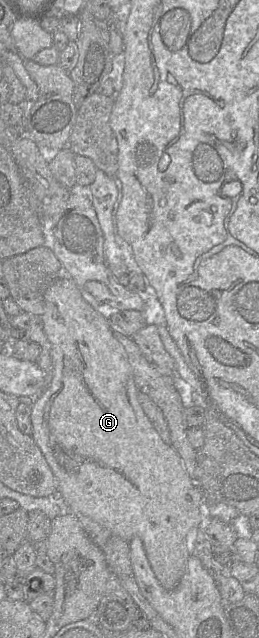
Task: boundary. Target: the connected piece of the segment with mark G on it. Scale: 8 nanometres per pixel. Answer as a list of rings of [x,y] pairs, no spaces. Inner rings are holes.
[[[67,275],[56,279],[44,294],[44,313],[42,314],[44,332],[51,344],[52,378],[49,385],[37,398],[31,409],[32,438],[40,448],[54,476],[58,480],[58,495],[67,504],[72,513],[81,513],[110,530],[113,534],[129,542],[138,536],[143,541],[146,556],[156,578],[167,590],[173,590],[185,573],[187,562],[191,556],[189,551],[189,535],[193,528],[203,527],[207,520],[205,501],[202,491],[189,476],[183,460],[171,446],[166,444],[144,413],[139,400],[138,388],[128,360],[127,353],[115,336],[108,320],[108,314],[96,311],[82,296],[75,282]]]

